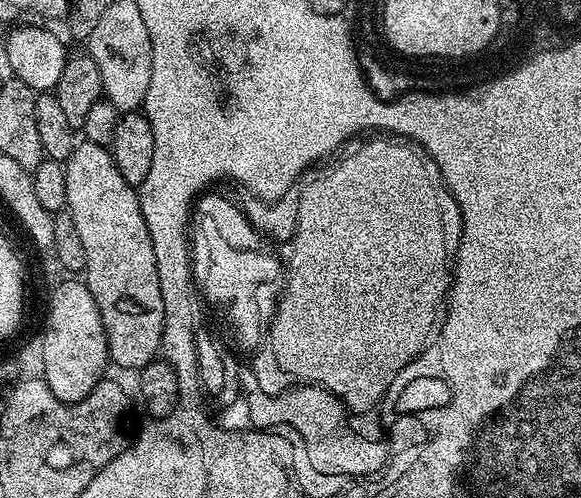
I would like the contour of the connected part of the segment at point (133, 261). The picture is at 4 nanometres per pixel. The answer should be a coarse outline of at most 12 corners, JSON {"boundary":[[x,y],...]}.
{"boundary":[[107,148],[65,160],[111,364],[159,358],[164,297],[138,192]]}

